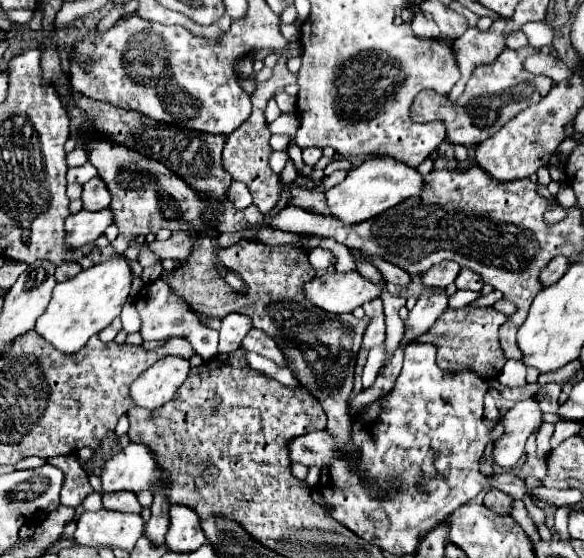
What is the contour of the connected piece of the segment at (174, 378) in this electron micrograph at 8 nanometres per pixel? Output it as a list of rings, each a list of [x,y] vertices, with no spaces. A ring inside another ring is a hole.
[[[166,356],[140,374],[130,386],[130,398],[136,406],[156,410],[174,398],[180,384],[188,378],[190,364],[180,356]]]

